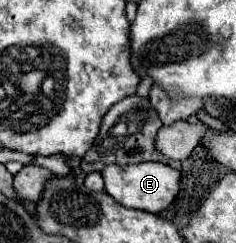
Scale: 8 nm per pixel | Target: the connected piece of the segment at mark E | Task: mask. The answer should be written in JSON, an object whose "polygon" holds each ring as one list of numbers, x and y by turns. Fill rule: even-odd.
{"polygon":[[142,162,142,164,130,164,130,166,106,166,102,170,106,192,122,206,126,208,138,208,146,212,160,212,168,208,174,198,178,196,178,184,180,184,180,172,170,168,162,162]]}

